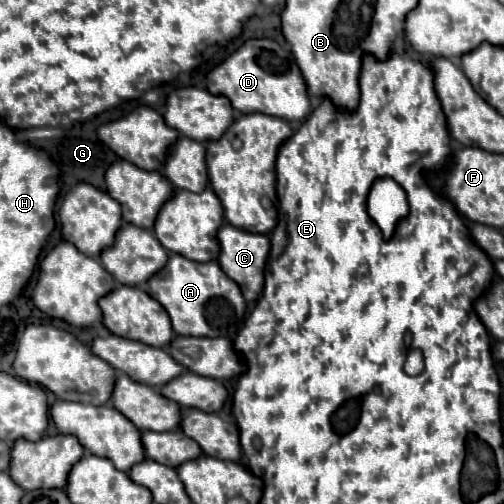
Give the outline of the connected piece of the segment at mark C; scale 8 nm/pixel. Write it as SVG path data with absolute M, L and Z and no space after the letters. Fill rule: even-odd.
M223 224L219 234L219 244L221 244L221 254L219 254L219 264L231 280L235 280L243 290L243 298L247 302L257 302L261 292L263 292L263 280L265 280L265 264L269 256L269 238L263 234L249 234L243 232L231 224Z

